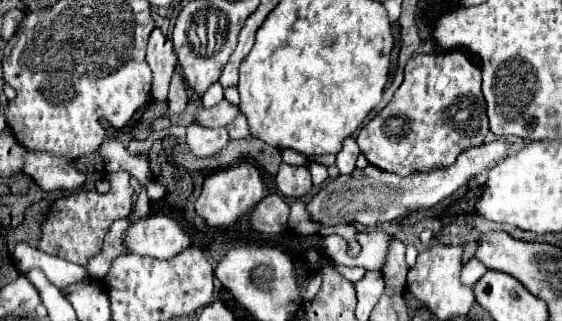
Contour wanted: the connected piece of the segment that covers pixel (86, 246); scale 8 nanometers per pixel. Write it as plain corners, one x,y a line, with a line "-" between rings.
112,172
110,178
110,190
106,194
97,191
76,191
58,198
50,212
48,218
42,226
42,240
40,240
40,250
46,254
82,264
86,262
88,256
96,254
102,248
102,238
108,230
108,226
118,220
126,218
132,206
132,186
128,182
128,172

